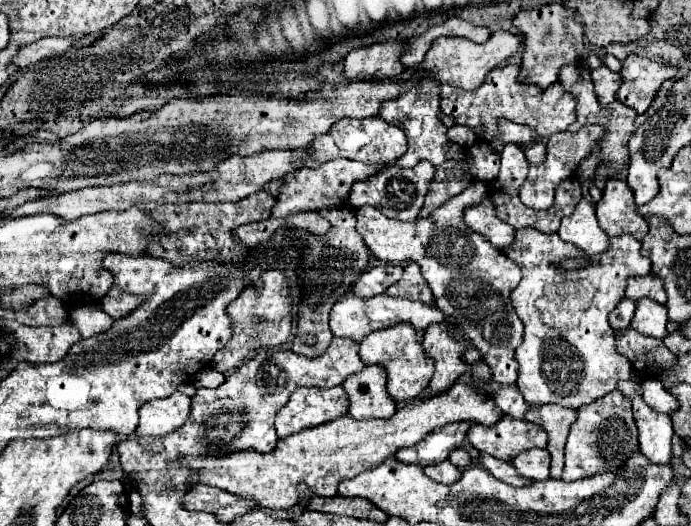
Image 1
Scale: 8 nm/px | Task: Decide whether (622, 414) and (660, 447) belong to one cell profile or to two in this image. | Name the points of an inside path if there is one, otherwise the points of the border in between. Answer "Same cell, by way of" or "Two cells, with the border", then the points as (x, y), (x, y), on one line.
Two cells, with the border (617, 389), (626, 398), (629, 398), (629, 401), (631, 402), (633, 417), (635, 418), (639, 434), (639, 451)

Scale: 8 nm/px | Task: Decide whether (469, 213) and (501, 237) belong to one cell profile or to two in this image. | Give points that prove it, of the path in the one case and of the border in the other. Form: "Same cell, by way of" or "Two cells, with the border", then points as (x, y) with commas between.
Same cell, by way of (490, 233)

